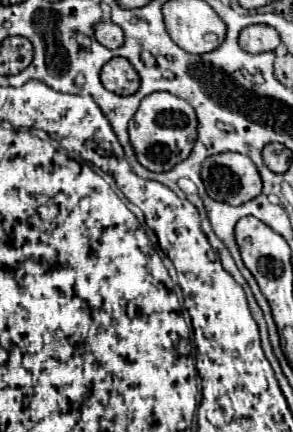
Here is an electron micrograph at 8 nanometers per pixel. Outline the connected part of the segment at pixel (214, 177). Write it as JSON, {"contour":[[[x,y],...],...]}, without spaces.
{"contour":[[[220,153],[212,155],[202,165],[202,181],[206,193],[220,203],[244,205],[260,195],[262,179],[248,155]]]}

